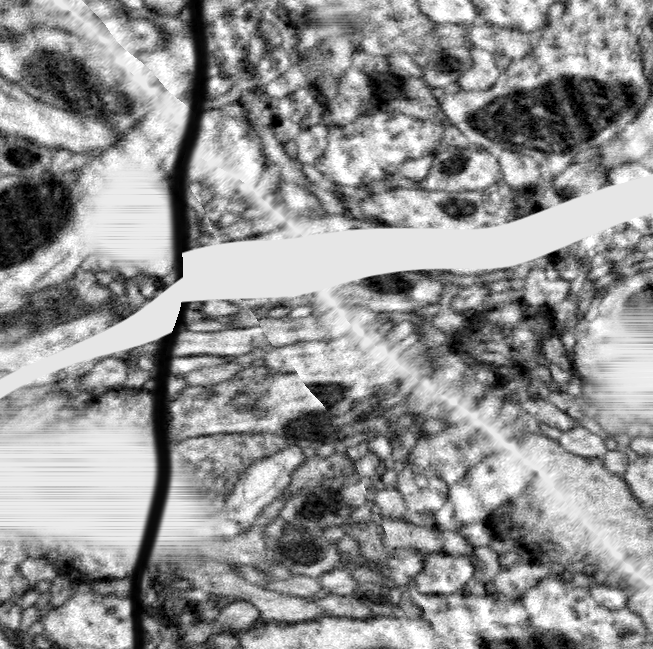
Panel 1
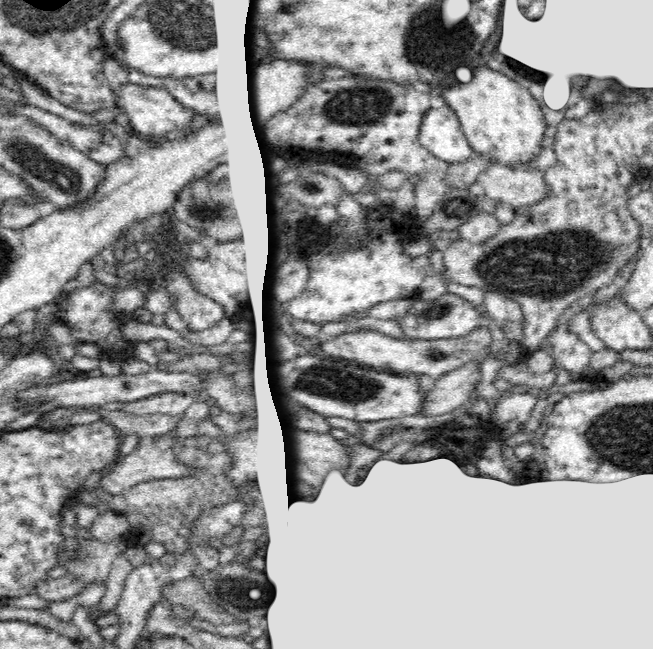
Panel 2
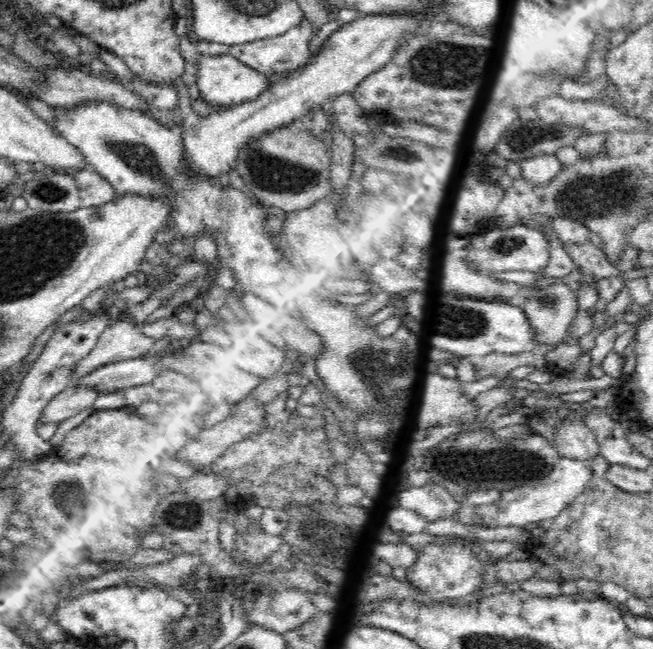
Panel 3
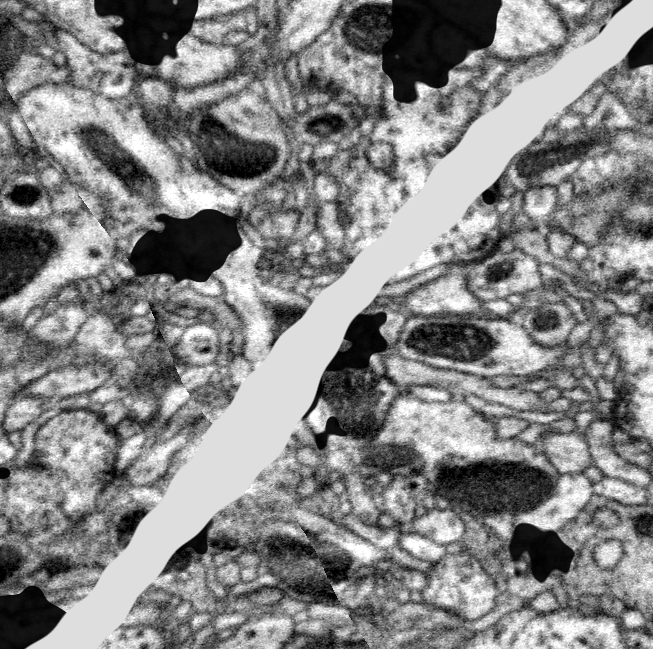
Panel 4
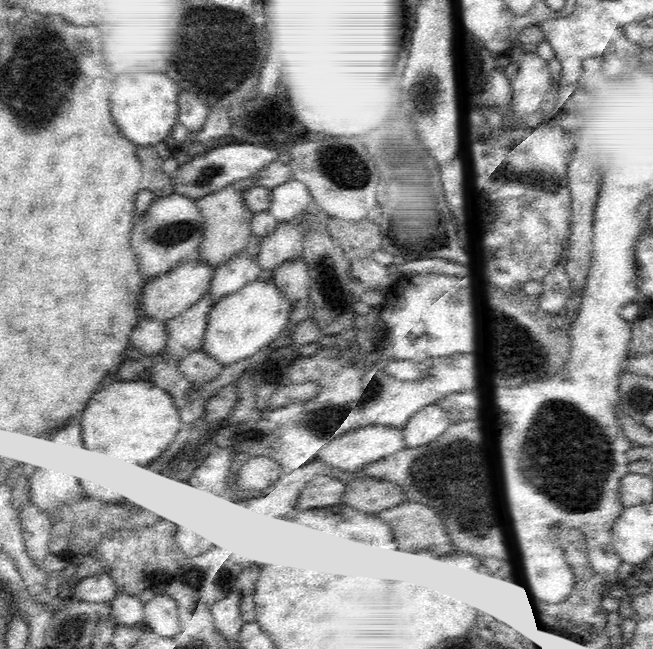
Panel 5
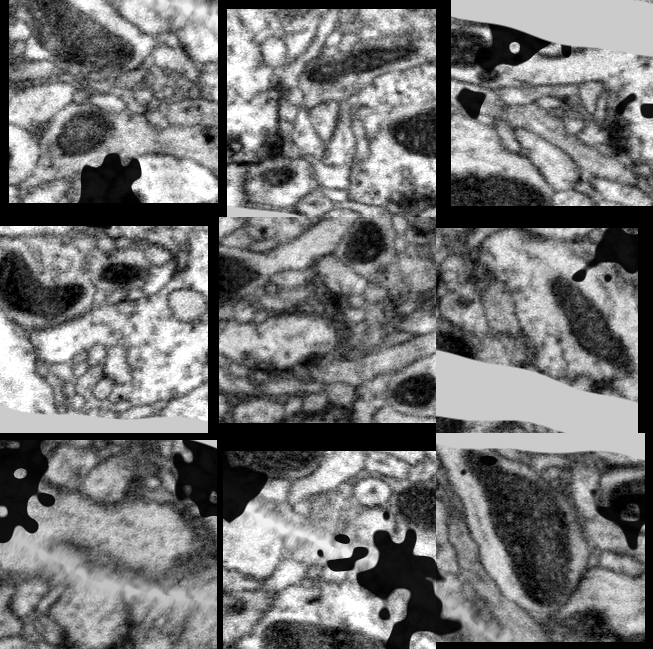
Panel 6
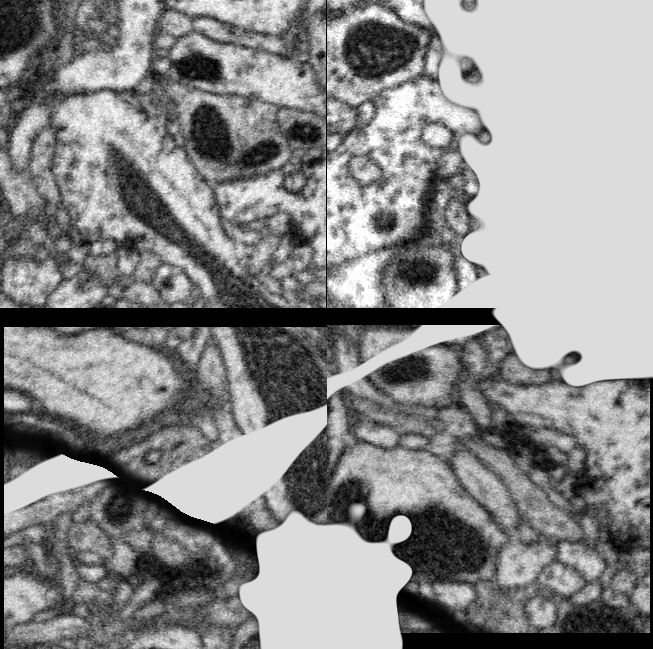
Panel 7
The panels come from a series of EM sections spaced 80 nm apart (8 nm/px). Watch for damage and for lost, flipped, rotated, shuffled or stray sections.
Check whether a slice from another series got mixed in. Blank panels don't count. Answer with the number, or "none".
5

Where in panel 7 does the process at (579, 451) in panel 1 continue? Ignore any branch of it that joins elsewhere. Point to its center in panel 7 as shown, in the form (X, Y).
(565, 582)

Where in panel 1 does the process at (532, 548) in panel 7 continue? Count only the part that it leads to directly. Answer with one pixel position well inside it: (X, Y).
(500, 478)

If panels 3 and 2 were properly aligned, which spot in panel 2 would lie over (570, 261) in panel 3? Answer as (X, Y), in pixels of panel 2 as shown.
(490, 331)

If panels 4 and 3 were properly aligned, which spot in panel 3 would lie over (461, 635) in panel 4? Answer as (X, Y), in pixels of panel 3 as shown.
(442, 609)

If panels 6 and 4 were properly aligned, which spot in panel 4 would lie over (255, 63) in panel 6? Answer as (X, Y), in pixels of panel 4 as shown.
(428, 125)

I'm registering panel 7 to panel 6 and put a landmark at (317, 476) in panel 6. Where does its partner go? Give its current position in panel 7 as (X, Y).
(490, 584)

